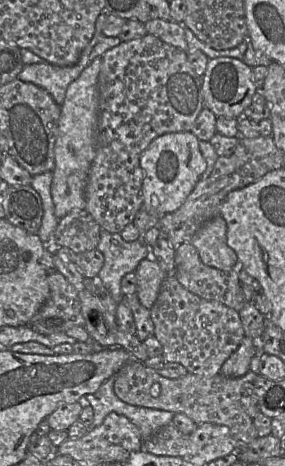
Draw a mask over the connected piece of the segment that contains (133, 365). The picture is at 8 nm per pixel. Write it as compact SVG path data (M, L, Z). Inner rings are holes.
M131 360L116 373L114 391L118 398L131 405L183 413L196 424L227 426L241 445L249 445L259 435L253 418L242 403L242 389L244 384L253 383L256 376L257 373L249 370L239 378L226 377L221 373L214 376L188 373L184 377L170 379L143 362Z

